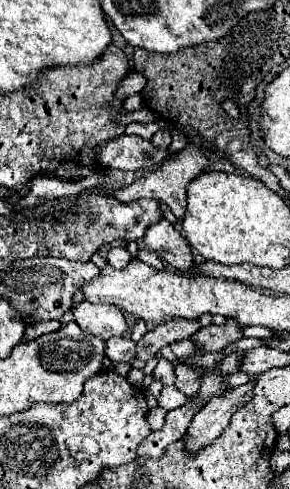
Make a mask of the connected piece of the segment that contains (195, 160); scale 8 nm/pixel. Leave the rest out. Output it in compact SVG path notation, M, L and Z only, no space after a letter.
M187 143L185 149L177 151L171 155L171 159L167 159L157 171L151 171L147 177L131 183L129 187L121 187L117 191L113 191L113 195L127 203L127 201L135 201L135 199L141 199L141 197L151 197L151 199L157 199L157 201L163 201L171 207L171 211L175 213L175 217L183 217L183 203L185 203L185 187L191 179L195 179L199 173L203 173L207 167L207 157L203 155L203 151L193 145L193 143Z

